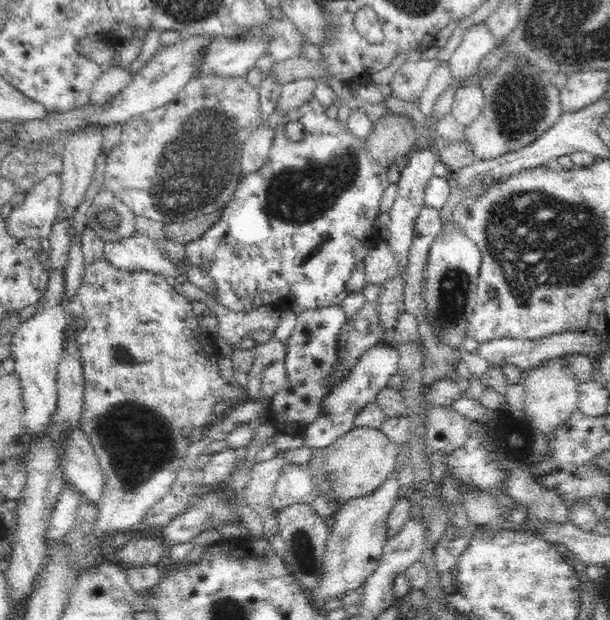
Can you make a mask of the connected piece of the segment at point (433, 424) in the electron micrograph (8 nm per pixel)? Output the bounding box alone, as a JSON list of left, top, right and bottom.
[423,406,468,455]

